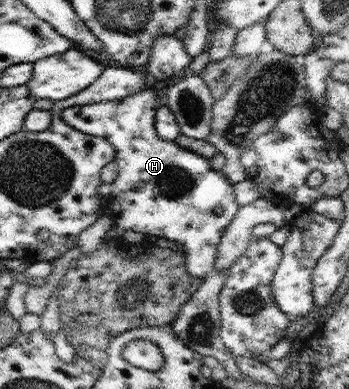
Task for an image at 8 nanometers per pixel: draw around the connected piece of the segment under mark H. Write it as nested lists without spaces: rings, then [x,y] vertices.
[[[154,85],[121,100],[67,107],[62,116],[69,126],[107,140],[115,147],[118,175],[106,199],[114,224],[126,231],[164,237],[182,244],[187,248],[184,253],[187,271],[205,278],[215,268],[217,245],[240,206],[235,200],[235,188],[223,170],[213,169],[209,159],[181,149],[175,140],[159,138],[154,122],[157,109],[163,103],[164,98]]]

